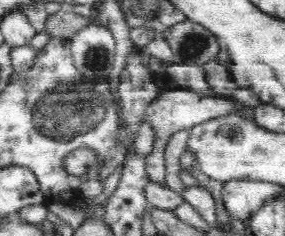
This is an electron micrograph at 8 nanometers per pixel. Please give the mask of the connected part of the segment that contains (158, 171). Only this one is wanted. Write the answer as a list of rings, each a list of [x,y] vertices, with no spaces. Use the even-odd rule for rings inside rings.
[[[167,90],[159,92],[144,109],[143,117],[148,120],[150,127],[154,131],[153,150],[146,156],[147,172],[152,182],[159,187],[166,187],[166,159],[164,158],[164,149],[168,145],[172,135],[178,131],[190,131],[195,125],[204,123],[215,117],[236,113],[243,117],[248,115],[248,110],[239,106],[236,101],[222,97],[210,97],[201,95],[190,90]]]

